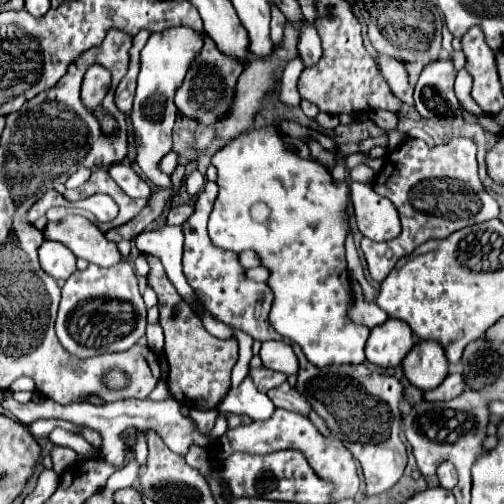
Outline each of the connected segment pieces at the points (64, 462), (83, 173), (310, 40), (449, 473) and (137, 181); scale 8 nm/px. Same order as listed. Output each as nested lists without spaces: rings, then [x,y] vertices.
[[[54,448],[50,454],[54,464],[53,469],[58,475],[76,464],[77,453],[70,448]]]
[[[78,168],[78,172],[72,174],[70,180],[66,182],[66,188],[78,188],[78,186],[82,186],[88,180],[88,176],[90,176],[90,168]]]
[[[304,22],[302,28],[300,28],[298,52],[300,52],[300,58],[304,62],[304,68],[312,68],[320,60],[320,56],[322,56],[320,36],[318,36],[316,28],[312,28],[308,22]]]
[[[444,462],[438,466],[438,478],[440,478],[440,486],[444,488],[454,488],[456,482],[458,482],[458,474],[456,474],[456,468],[452,462]]]
[[[114,164],[108,172],[114,178],[114,182],[124,190],[124,194],[128,194],[130,198],[148,198],[150,196],[150,187],[132,168],[128,168],[124,164]]]

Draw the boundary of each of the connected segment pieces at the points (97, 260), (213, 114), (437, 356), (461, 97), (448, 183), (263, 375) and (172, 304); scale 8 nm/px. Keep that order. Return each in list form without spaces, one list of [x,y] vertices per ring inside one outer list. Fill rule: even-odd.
[[[68,214],[58,222],[48,222],[44,228],[44,238],[62,242],[72,250],[76,258],[84,258],[90,264],[102,268],[120,262],[120,252],[116,244],[108,242],[98,226],[78,214]]]
[[[206,38],[204,48],[196,58],[196,64],[192,64],[192,70],[188,72],[184,84],[176,94],[178,110],[202,124],[214,124],[220,116],[224,116],[224,112],[228,112],[228,104],[232,104],[232,88],[242,70],[244,66],[240,62],[218,52],[218,48]]]
[[[418,342],[402,362],[402,372],[420,390],[432,390],[448,376],[448,360],[438,342]]]
[[[462,68],[457,73],[455,79],[454,91],[456,97],[458,98],[459,102],[462,104],[466,111],[476,115],[484,115],[485,113],[482,111],[482,109],[470,95],[472,85],[473,85],[472,77],[470,76],[470,74],[468,74],[468,72],[464,68]]]
[[[406,138],[400,148],[386,156],[382,170],[376,174],[374,190],[386,196],[400,214],[402,232],[396,240],[372,244],[362,238],[362,252],[374,282],[382,282],[394,264],[432,238],[446,238],[452,232],[498,218],[498,202],[486,192],[478,178],[476,144],[468,138],[452,138],[446,144],[430,148],[424,140]]]
[[[254,368],[254,370],[250,370],[250,376],[254,378],[254,384],[260,392],[268,392],[270,388],[274,388],[286,380],[284,374],[272,372],[268,368]]]
[[[144,254],[144,256],[150,264],[150,272],[146,276],[148,286],[156,292],[158,302],[162,302],[158,304],[158,308],[160,308],[160,326],[164,328],[164,336],[166,336],[164,354],[170,364],[168,388],[174,400],[178,400],[188,408],[214,410],[230,388],[230,372],[238,360],[238,342],[234,338],[218,340],[212,334],[208,334],[206,328],[202,326],[202,320],[176,294],[172,282],[164,272],[162,262],[152,254]]]

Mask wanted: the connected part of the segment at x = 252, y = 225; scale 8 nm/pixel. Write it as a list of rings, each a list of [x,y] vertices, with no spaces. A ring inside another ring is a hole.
[[[266,124],[240,134],[232,144],[220,148],[212,156],[218,168],[218,198],[210,214],[208,232],[216,246],[232,252],[254,250],[264,268],[270,270],[268,286],[274,292],[270,310],[270,324],[290,342],[302,346],[308,360],[316,366],[342,366],[366,362],[364,344],[370,328],[350,320],[352,284],[346,268],[344,242],[350,232],[350,188],[348,184],[334,182],[330,170],[318,162],[300,158],[286,148],[284,136],[276,124]]]

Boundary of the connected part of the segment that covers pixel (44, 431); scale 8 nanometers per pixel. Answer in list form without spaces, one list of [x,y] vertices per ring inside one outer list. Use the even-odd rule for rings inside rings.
[[[36,420],[30,424],[30,432],[36,440],[40,440],[40,438],[46,438],[54,430],[54,426],[74,426],[74,424],[66,424],[58,420]]]

